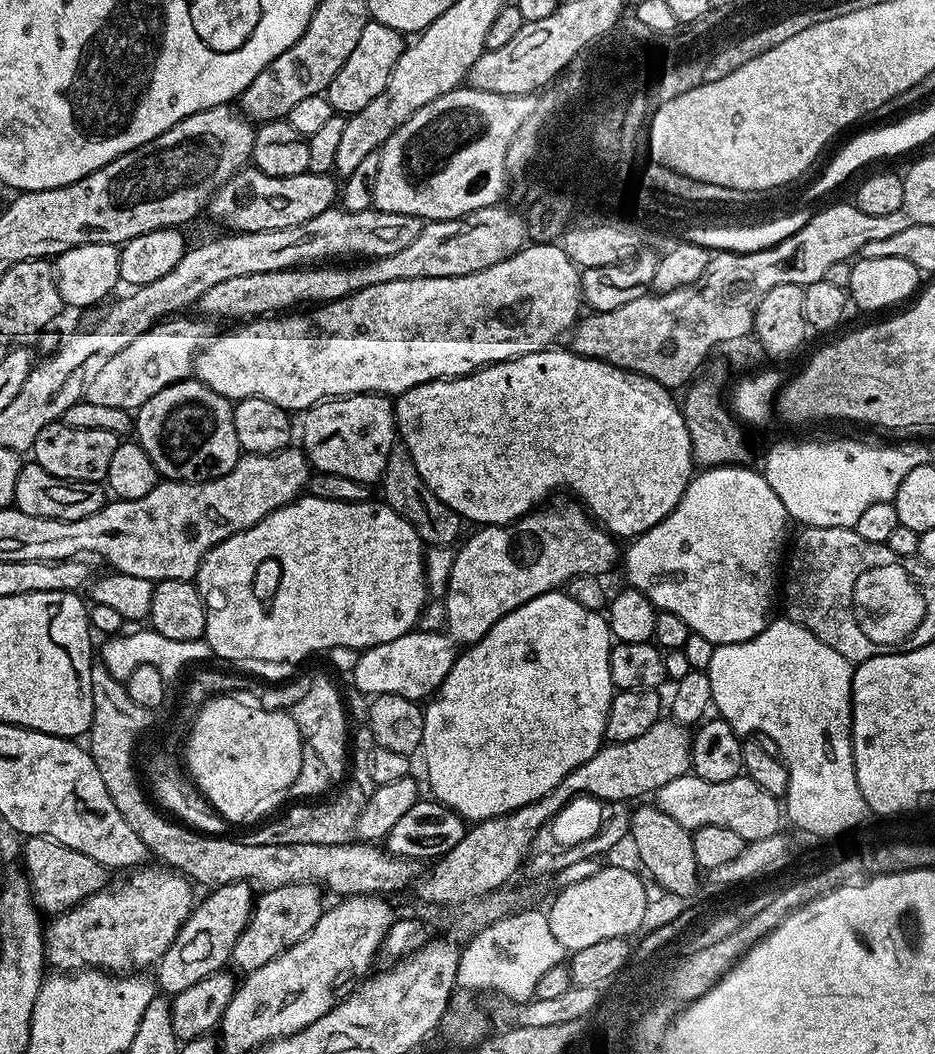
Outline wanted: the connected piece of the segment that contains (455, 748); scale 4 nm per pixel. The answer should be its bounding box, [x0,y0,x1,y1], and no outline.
[419,590,614,822]

